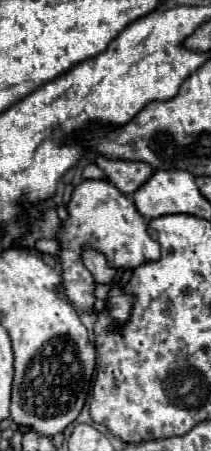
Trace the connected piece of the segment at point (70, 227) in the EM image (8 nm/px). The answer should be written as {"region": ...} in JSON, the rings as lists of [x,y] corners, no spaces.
{"region":[[[107,179],[83,181],[81,185],[77,185],[67,209],[69,209],[69,219],[63,221],[61,231],[59,231],[63,291],[75,309],[91,311],[93,303],[95,303],[93,277],[81,263],[83,247],[93,247],[93,249],[105,253],[109,263],[117,269],[135,269],[143,263],[157,261],[161,255],[161,247],[157,241],[153,241],[149,237],[147,219],[137,211],[133,199],[129,195],[123,195]]]}

